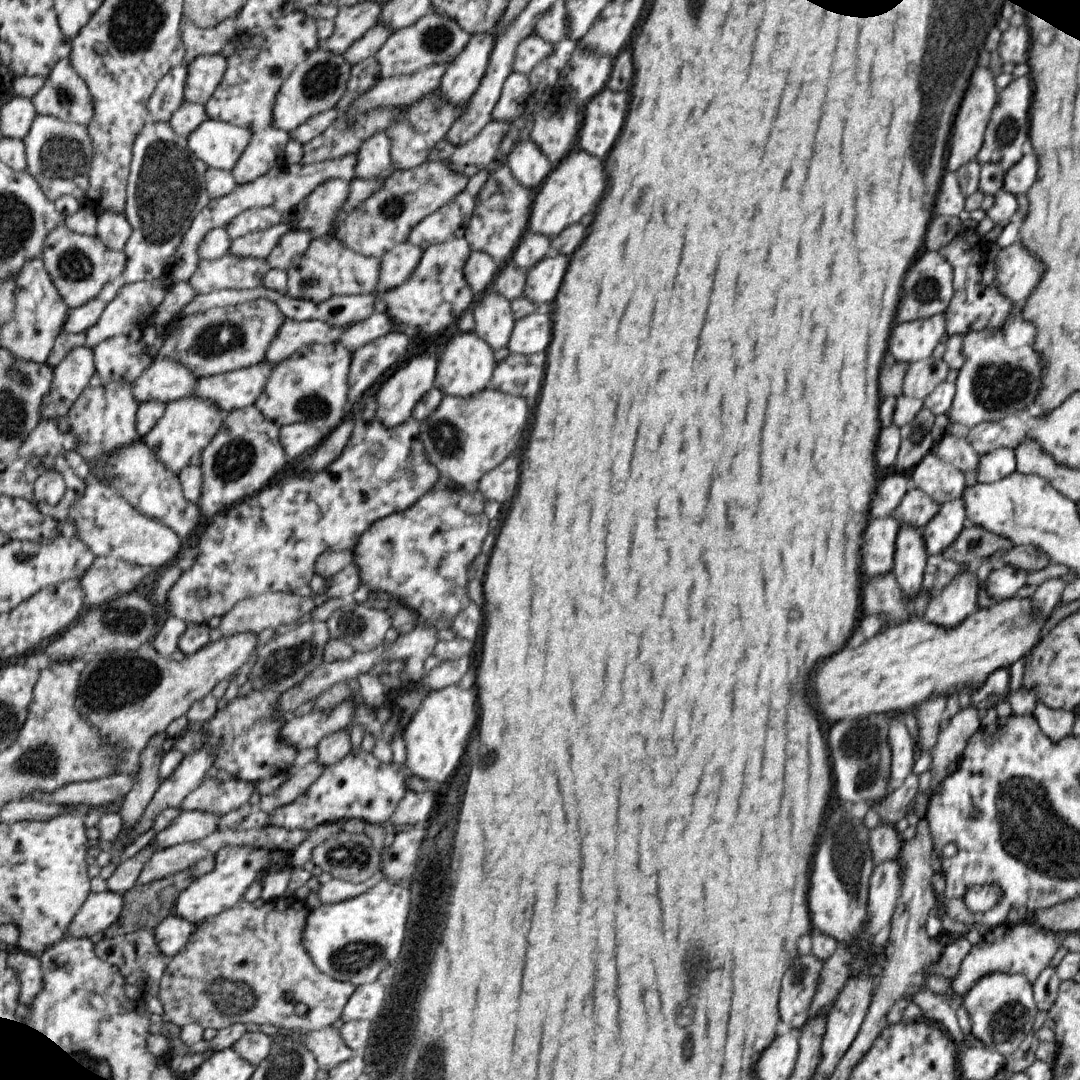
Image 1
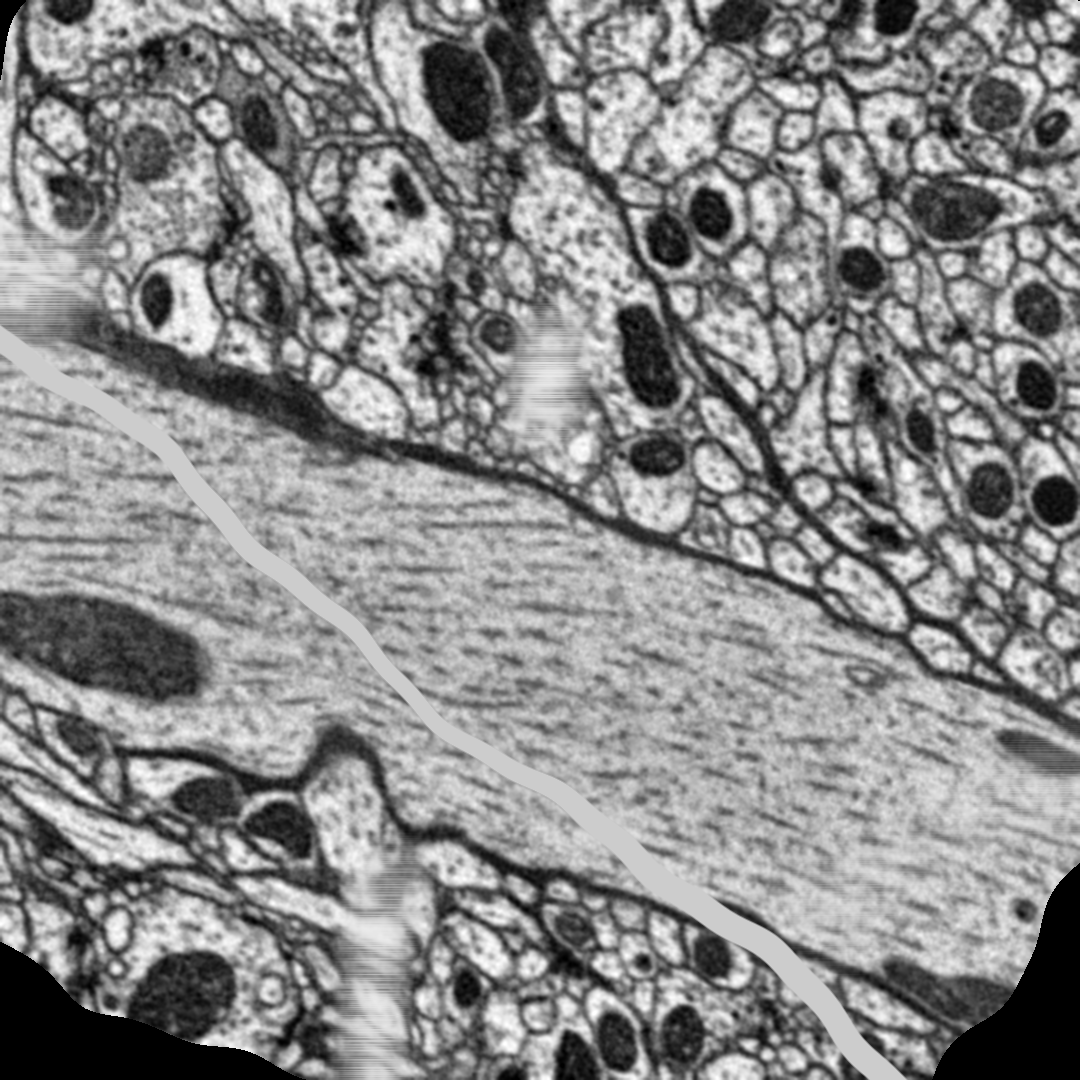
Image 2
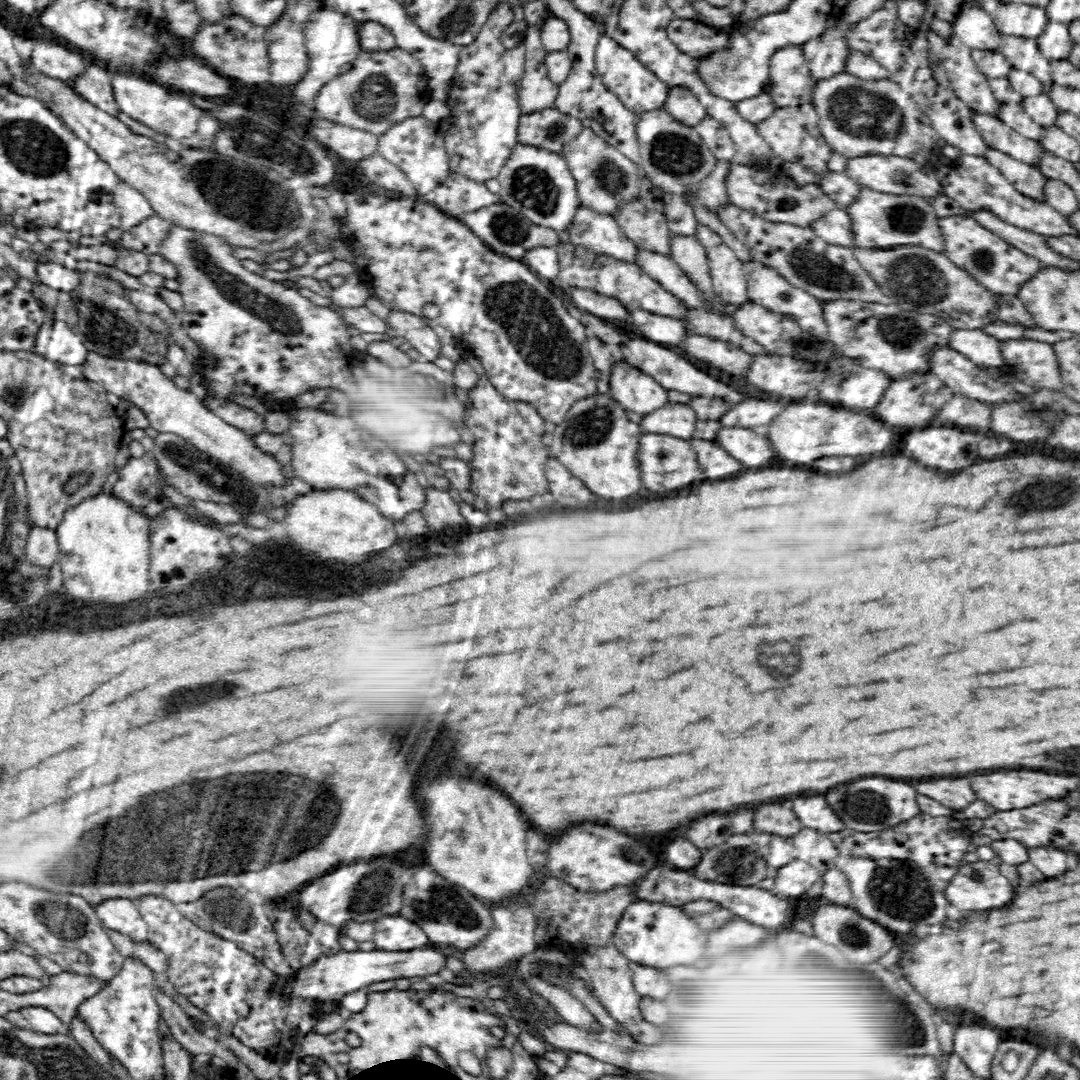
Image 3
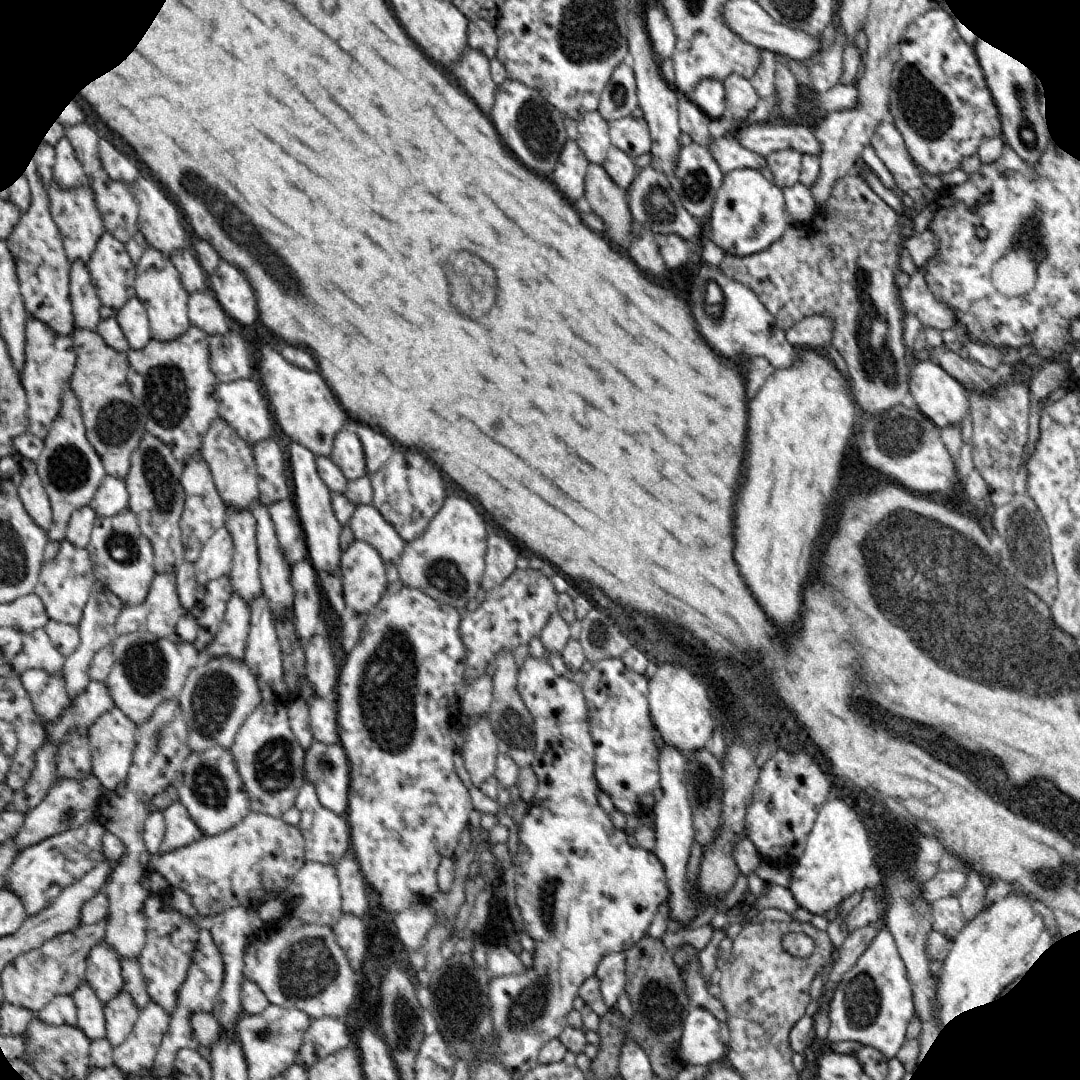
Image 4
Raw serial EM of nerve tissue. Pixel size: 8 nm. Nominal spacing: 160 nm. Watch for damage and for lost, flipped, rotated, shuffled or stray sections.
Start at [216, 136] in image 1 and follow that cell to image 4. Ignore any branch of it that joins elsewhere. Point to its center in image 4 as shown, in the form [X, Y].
[2, 644]

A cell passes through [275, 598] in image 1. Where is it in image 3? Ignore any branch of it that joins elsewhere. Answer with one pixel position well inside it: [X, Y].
[421, 338]

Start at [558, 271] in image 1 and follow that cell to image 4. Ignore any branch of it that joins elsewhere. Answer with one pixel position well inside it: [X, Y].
[349, 454]

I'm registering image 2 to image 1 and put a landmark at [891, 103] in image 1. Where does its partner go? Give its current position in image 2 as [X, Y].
[929, 941]

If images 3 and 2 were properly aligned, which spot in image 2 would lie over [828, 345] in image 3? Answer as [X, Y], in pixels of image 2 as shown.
[886, 506]

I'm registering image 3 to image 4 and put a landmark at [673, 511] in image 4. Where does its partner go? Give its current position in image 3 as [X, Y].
[503, 667]

